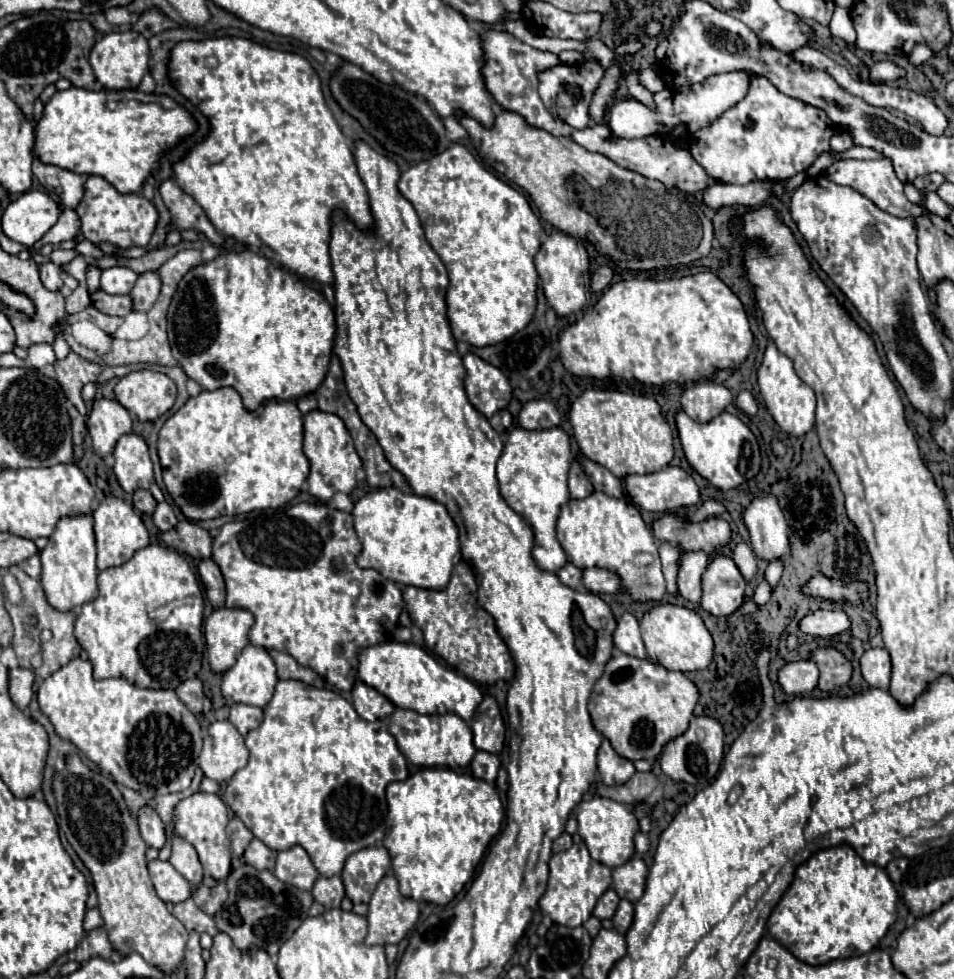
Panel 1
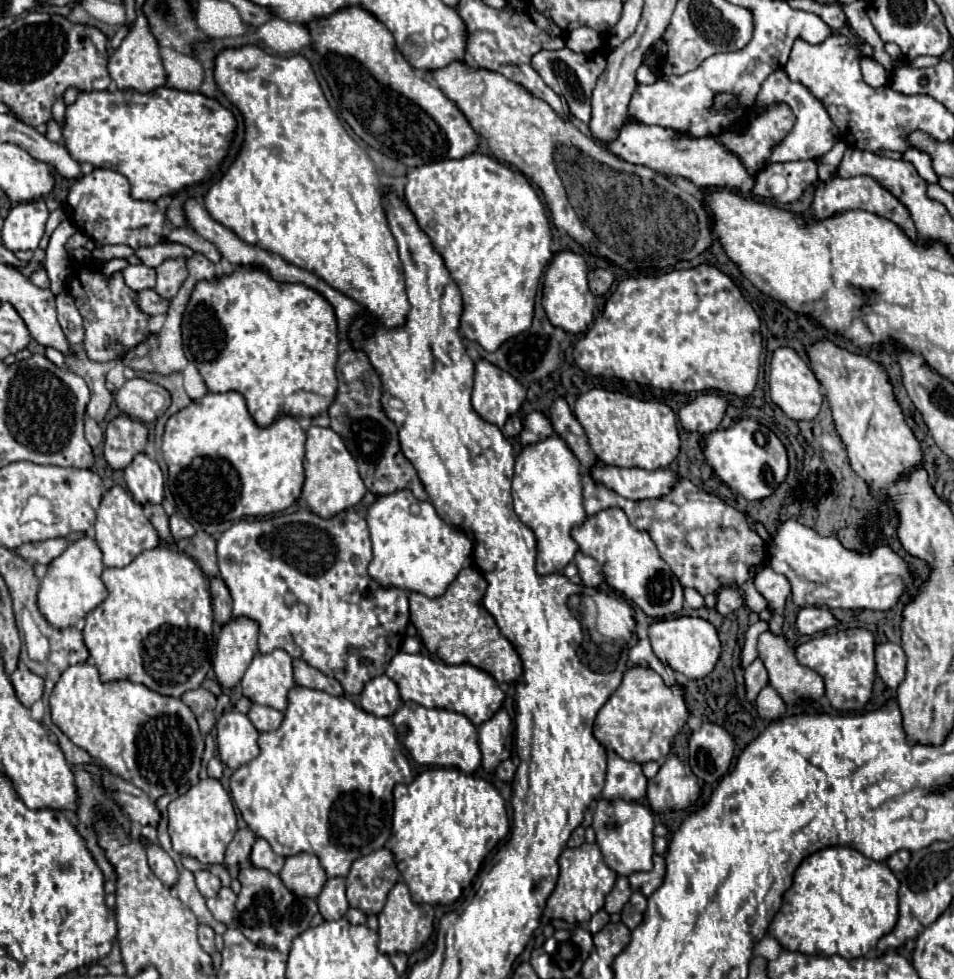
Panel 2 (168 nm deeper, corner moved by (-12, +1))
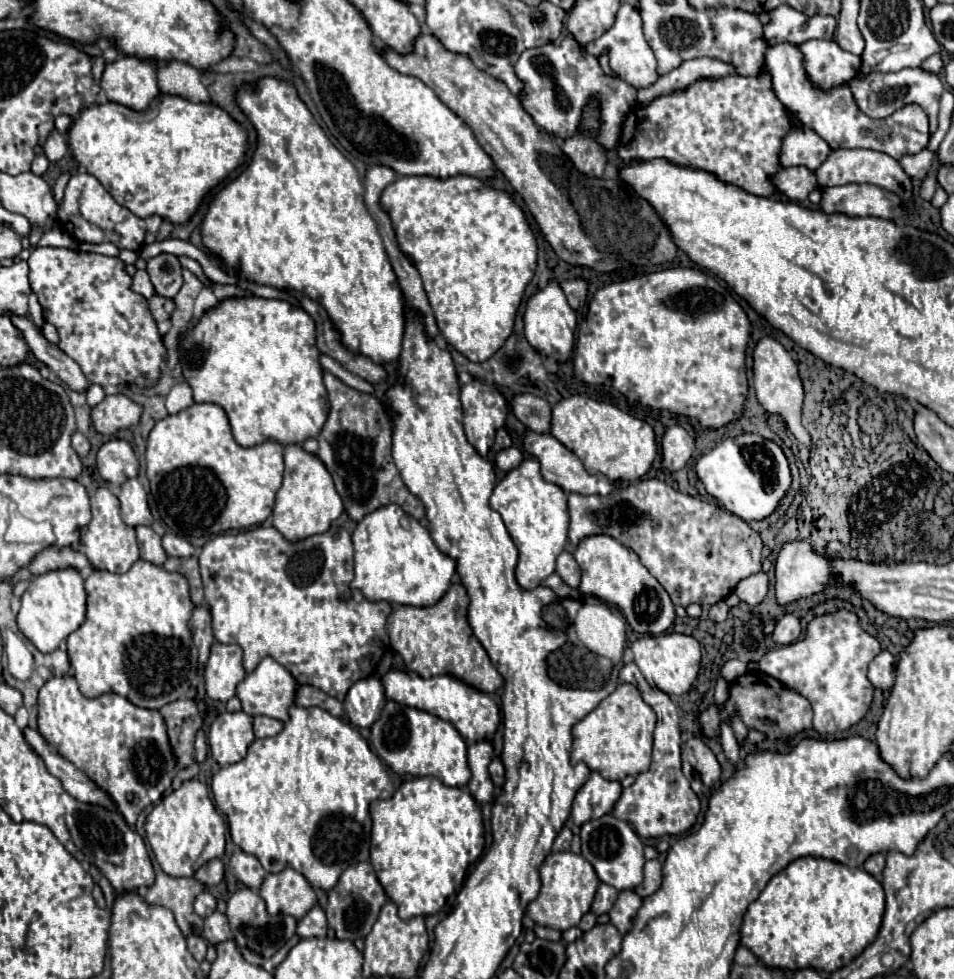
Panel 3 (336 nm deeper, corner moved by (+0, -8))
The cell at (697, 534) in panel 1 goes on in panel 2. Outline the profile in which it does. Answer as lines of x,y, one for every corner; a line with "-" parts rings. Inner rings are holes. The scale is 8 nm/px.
582,475
582,485
584,485
584,509
586,509
586,515
590,517
590,515
596,515
598,511
604,511
604,509
610,509
610,507
622,509
626,513
626,517
630,519
632,527
636,527
640,531
646,531
652,537
654,545
658,547
660,557
670,565
670,569
674,571
674,575
678,577
682,587
692,587
700,595
716,593
722,587
742,587
746,581
754,579
754,575
764,567
766,543
748,525
746,515
740,513
738,509
722,503
718,497
700,491
688,479
680,479
670,489
670,493
664,495
664,499
672,501
674,505
684,505
686,501
710,501
710,503
716,503
720,513
714,517
710,527
686,529
676,519
654,521
652,519
652,507
656,505
656,501
652,501
652,499
628,501
628,499
620,497
618,493
606,489
604,485
594,483
588,475

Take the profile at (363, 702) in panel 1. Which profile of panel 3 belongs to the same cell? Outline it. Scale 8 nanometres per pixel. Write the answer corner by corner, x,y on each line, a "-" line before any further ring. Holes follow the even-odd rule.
376,676
358,680
358,684
350,688
344,700
344,710
348,714
348,720
358,728
372,726
380,718
384,706
386,706
384,688

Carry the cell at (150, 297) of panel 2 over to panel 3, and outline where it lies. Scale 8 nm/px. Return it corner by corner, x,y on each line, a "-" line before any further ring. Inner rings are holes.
154,294
152,298
148,298
148,308
150,308
150,312
152,312
152,318
154,318
156,322
162,322
162,320
168,320
168,318
170,318
170,312
174,310
174,302

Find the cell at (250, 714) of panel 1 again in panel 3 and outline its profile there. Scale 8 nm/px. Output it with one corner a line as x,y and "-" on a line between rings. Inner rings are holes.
254,716
252,726
254,726
254,736
256,738
276,736
282,730
282,722
274,720
274,718
268,718
268,716

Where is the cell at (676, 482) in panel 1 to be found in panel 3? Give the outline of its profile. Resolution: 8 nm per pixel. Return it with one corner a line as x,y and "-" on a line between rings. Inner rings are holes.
528,432
524,436
524,450
528,454
532,454
534,458
540,460
540,464
542,464
542,476
548,482
558,484
564,492
578,492
578,494
584,494
584,496
588,496
588,494
608,496
608,494
616,492
616,490
620,490
620,486
616,486
616,482
612,482
604,474
588,474
586,468
582,466
582,460
574,452
570,452
562,442
558,442
554,436
550,436
550,434

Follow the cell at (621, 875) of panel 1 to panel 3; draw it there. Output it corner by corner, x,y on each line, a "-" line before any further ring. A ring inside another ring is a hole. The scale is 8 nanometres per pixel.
648,860
644,864
644,882
634,888
634,892
642,898
654,894
662,884
662,864
658,860

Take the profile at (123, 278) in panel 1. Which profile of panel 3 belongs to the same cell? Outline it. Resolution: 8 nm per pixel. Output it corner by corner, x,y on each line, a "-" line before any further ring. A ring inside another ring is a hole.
138,270
134,274
134,278
132,278
132,290
138,292
138,294
142,294
144,298
150,298
154,294
154,288
150,284
150,278
148,278
146,270

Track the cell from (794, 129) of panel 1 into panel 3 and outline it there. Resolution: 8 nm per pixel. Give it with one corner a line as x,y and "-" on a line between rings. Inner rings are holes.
790,114
790,120
792,120
792,126
782,142
780,164
784,168
806,166
810,170
816,170
826,160
832,148
812,128
806,128
792,114

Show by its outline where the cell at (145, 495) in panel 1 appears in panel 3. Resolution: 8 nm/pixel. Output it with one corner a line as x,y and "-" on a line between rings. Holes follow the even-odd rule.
136,526
136,534
138,534
138,544
140,544
140,558
156,566
162,566
166,560
166,552
162,548
160,536
150,526

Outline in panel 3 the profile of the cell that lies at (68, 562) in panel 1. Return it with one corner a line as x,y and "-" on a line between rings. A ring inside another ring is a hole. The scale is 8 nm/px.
62,568
34,576
28,590
22,594
18,628
40,652
52,652
84,622
86,598
88,594
84,588
84,576
78,568

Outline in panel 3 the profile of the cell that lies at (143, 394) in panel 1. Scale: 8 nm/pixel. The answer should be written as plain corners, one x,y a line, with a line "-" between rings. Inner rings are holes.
124,394
106,396
98,406
92,408
92,422
100,434
114,434
122,428
132,428
140,422
142,406

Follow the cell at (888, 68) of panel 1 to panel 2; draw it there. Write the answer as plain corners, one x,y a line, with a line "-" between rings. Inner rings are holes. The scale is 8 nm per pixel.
866,57
860,61
860,67
862,67
862,75
864,75
864,81
870,85
870,87
882,87
888,83
890,79
890,73
872,57

